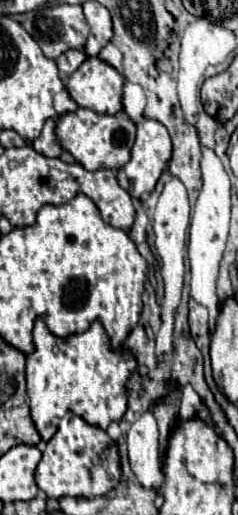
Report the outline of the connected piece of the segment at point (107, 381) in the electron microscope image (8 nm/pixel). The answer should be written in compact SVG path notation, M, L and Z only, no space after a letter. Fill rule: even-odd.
M42 318L36 320L34 326L34 346L36 352L26 356L26 382L28 382L28 404L32 410L32 420L40 438L48 442L54 436L60 422L68 414L82 416L88 424L106 430L110 422L118 422L126 412L126 386L124 382L130 378L136 362L132 362L132 354L128 350L112 352L108 334L94 322L92 328L84 334L72 336L68 340L56 338L48 332ZM118 358L114 366L112 360Z

